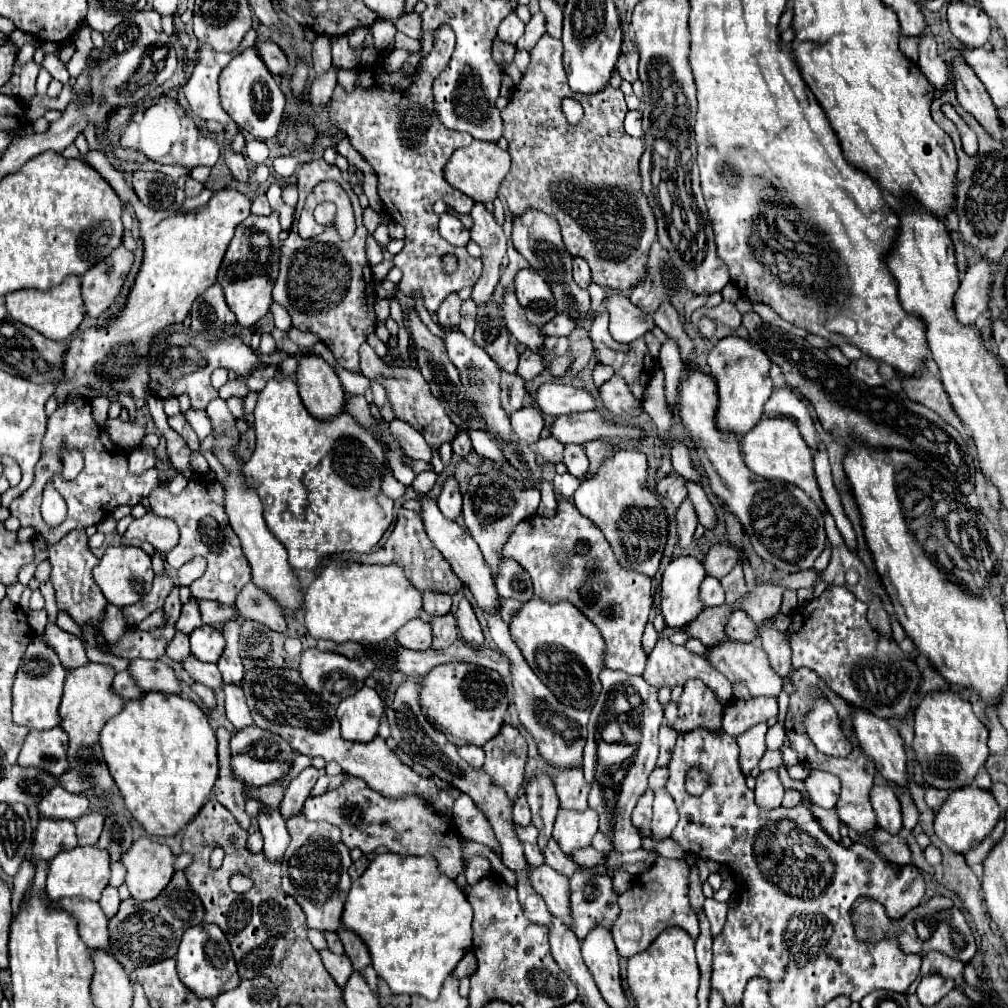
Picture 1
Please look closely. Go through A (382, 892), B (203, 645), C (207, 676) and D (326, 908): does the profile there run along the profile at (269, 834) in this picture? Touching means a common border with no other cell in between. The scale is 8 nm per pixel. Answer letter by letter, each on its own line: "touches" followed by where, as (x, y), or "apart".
A: apart
B: apart
C: apart
D: touches (289, 839)

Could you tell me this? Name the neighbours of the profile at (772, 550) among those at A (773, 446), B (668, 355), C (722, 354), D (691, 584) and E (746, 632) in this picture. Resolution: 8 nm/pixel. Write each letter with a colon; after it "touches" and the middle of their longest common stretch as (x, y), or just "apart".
A: touches (776, 480)
B: touches (677, 389)
C: touches (717, 409)
D: apart
E: apart

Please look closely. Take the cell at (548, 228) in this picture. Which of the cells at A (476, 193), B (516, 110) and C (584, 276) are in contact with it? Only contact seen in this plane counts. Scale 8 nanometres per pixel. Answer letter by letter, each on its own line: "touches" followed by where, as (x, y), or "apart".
A: apart
B: touches (553, 218)
C: touches (573, 279)

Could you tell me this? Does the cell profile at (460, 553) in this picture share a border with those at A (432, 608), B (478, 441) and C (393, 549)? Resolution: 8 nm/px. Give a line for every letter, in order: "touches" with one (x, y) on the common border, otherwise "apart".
A: apart
B: apart
C: touches (440, 551)

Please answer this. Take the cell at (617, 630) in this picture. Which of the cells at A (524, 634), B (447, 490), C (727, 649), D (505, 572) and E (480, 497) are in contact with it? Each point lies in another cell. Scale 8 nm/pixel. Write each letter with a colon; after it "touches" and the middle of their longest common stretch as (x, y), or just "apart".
A: touches (584, 615)
B: apart
C: apart
D: touches (524, 569)
E: touches (500, 549)

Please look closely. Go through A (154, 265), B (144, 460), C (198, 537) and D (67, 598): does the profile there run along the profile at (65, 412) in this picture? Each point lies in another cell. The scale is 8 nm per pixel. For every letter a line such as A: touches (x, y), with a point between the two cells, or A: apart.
A: touches (75, 399)
B: touches (130, 470)
C: touches (154, 488)
D: touches (65, 535)

